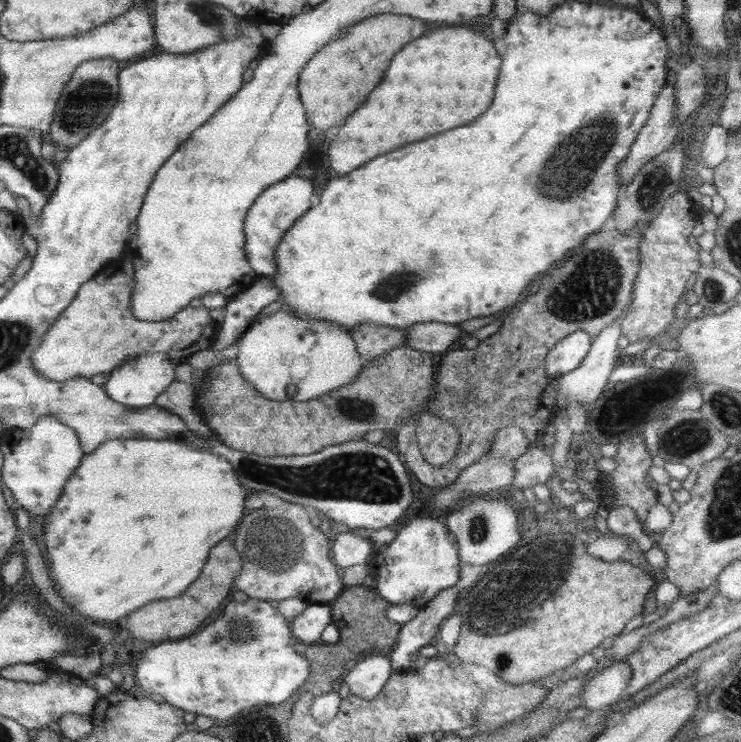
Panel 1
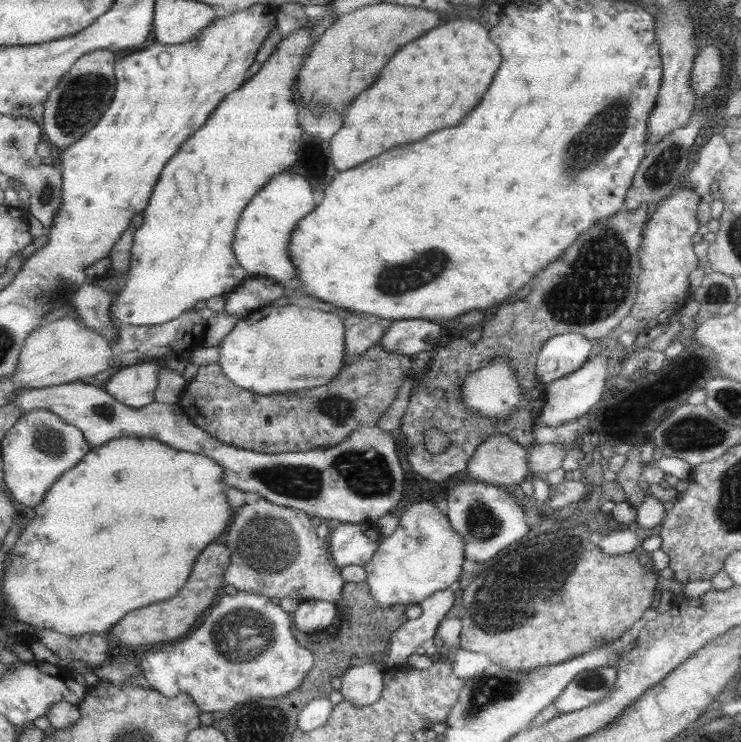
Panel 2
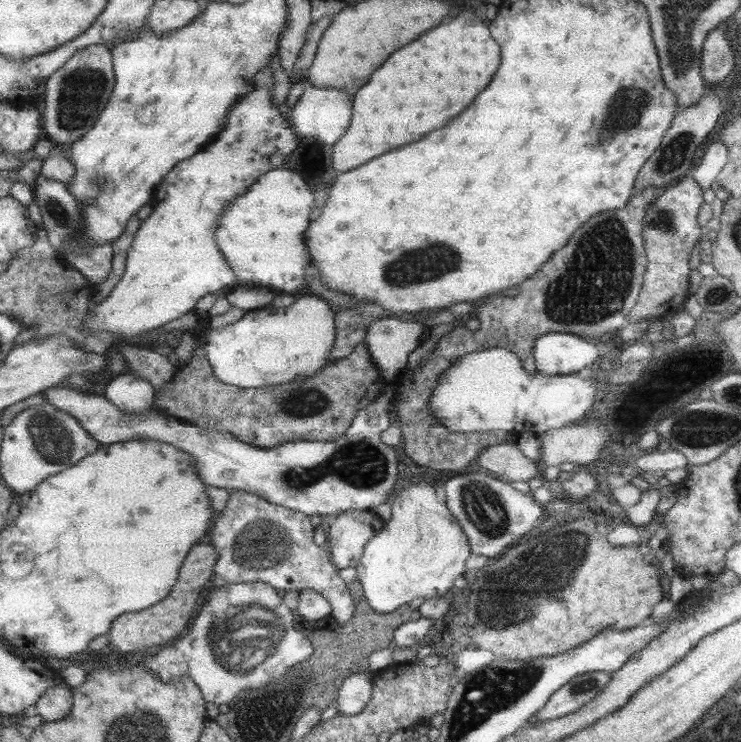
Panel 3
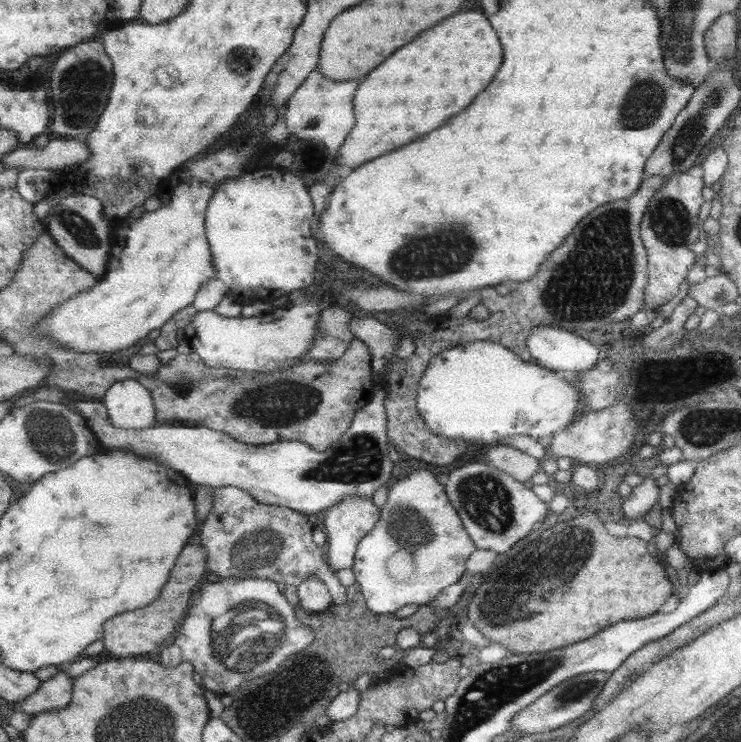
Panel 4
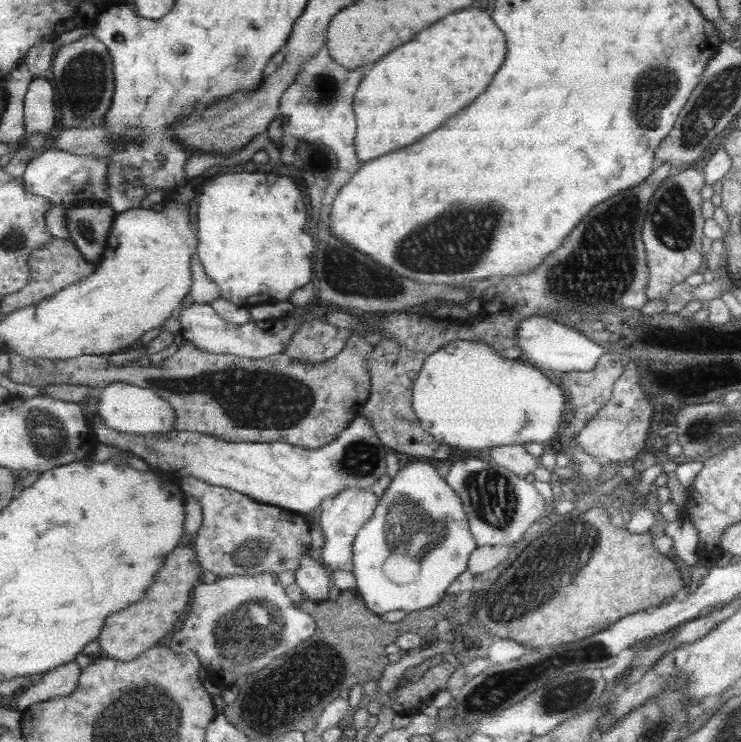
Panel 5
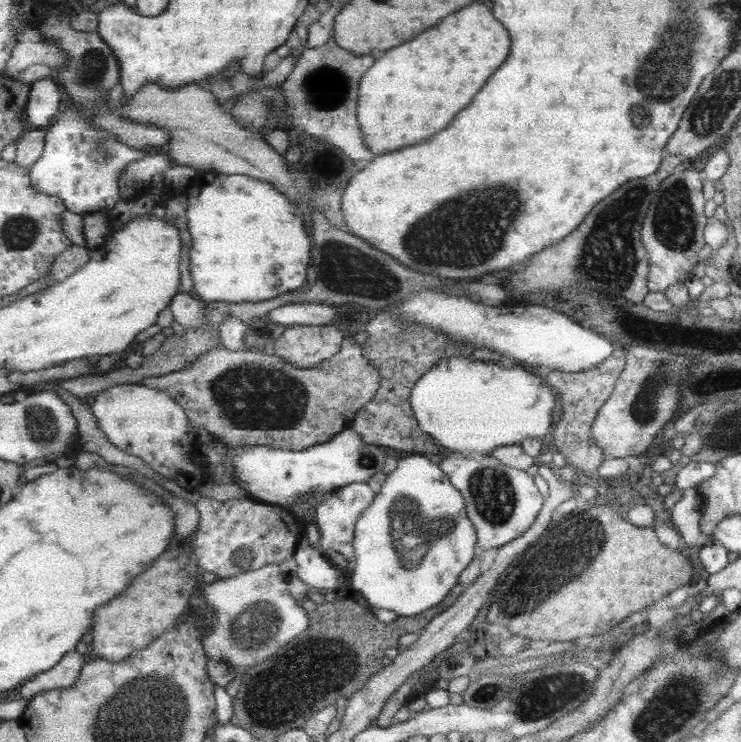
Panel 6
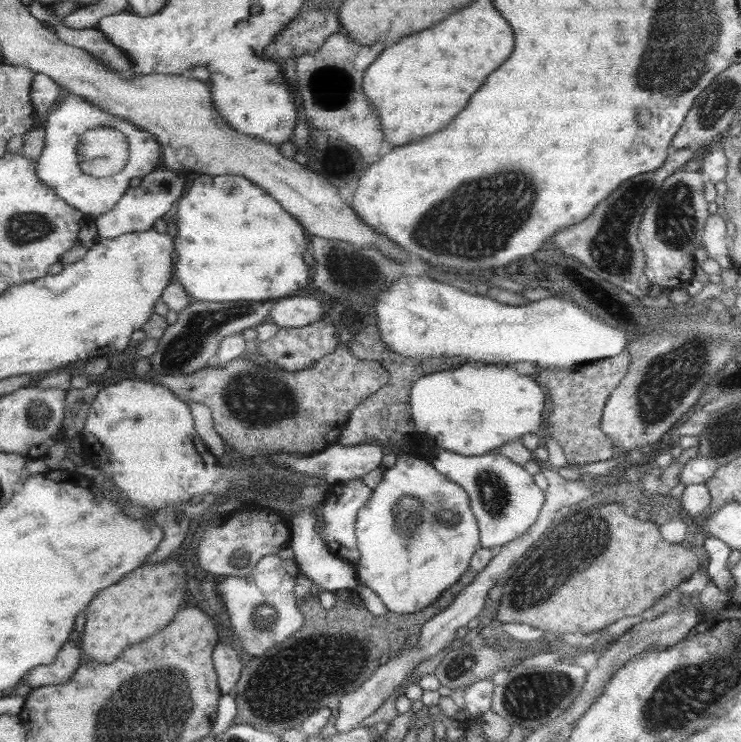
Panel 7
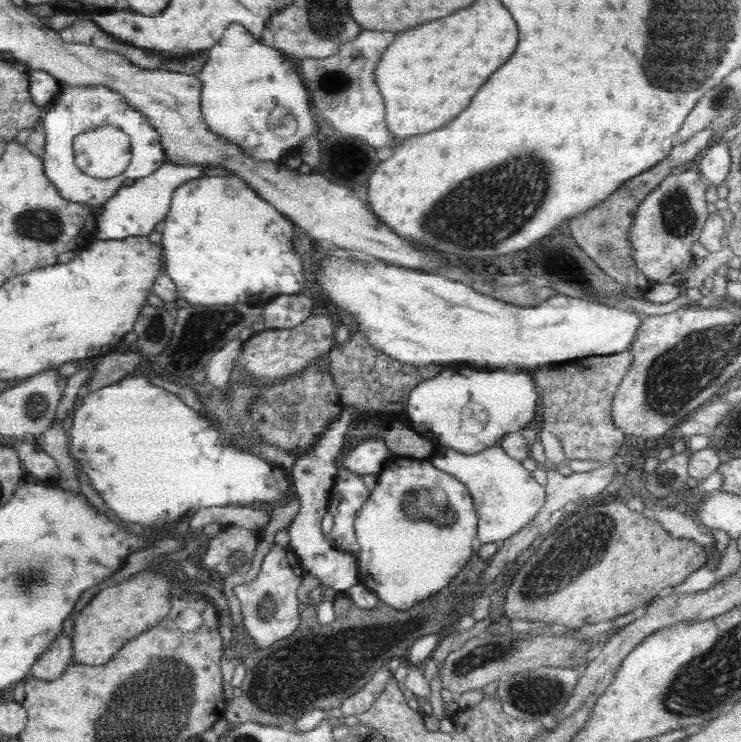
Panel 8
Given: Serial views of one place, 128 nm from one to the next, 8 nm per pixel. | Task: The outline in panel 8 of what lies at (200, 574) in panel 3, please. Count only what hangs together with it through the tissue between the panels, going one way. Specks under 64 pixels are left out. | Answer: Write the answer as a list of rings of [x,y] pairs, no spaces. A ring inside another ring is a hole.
[[[140,571],[118,586],[98,592],[92,602],[74,618],[72,656],[74,663],[96,666],[106,664],[130,638],[156,626],[170,611],[171,580],[154,571]],[[124,600],[124,602],[122,602]],[[126,638],[126,640],[124,640]]]

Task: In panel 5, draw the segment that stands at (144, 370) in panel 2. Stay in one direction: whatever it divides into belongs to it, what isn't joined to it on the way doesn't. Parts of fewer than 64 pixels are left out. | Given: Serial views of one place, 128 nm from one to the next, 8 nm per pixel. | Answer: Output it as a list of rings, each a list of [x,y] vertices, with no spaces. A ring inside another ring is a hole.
[[[123,380],[104,387],[98,400],[97,414],[106,428],[119,433],[138,434],[138,437],[175,430],[174,407],[167,400],[160,398],[152,389],[126,384]]]

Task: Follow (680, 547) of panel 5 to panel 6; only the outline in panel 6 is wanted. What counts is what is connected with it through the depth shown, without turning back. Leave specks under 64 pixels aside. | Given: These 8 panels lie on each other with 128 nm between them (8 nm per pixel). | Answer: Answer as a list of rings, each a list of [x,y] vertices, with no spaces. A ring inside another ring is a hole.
[[[698,487],[683,489],[681,498],[670,510],[672,514],[671,523],[680,531],[684,538],[685,546],[697,548],[703,539],[699,521],[702,516],[702,496]]]

